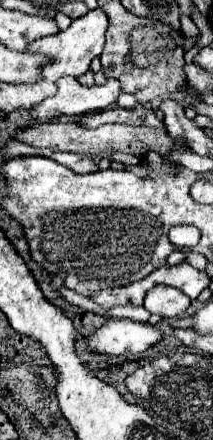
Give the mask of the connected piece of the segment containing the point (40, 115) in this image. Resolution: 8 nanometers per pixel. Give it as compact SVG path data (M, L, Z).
M69 76L57 82L59 90L55 96L45 98L39 108L33 108L33 118L39 122L55 120L59 116L81 116L113 106L121 94L121 84L115 78L107 78L101 86L81 86Z

